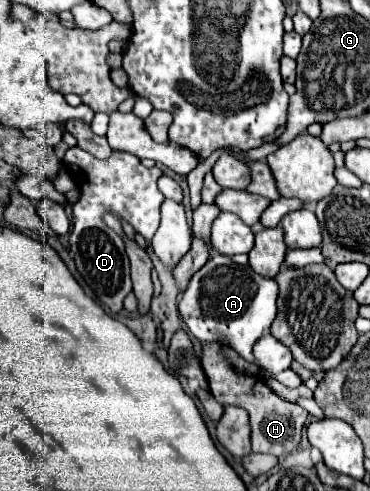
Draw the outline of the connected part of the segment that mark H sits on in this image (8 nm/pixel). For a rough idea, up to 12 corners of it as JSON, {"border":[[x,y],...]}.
{"border":[[220,345],[202,369],[220,405],[248,411],[254,453],[286,455],[308,413],[260,377],[232,371]]}

